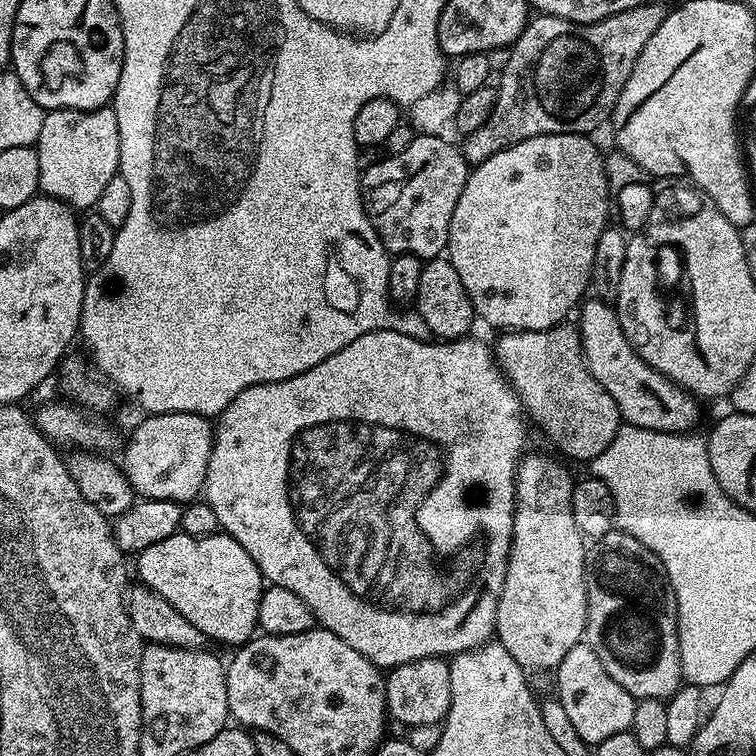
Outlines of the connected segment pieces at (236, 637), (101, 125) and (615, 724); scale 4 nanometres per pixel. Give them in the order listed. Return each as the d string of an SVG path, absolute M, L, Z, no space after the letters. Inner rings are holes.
M177 534L154 542L135 557L134 572L140 575L139 583L154 590L182 618L194 622L211 641L222 640L231 646L239 646L253 639L258 625L258 606L262 591L262 577L258 566L242 550L233 536L186 536Z
M105 106L94 110L54 108L45 111L42 130L34 147L38 158L39 191L43 195L53 196L73 210L95 209L98 198L102 198L102 189L120 170L120 135L115 107Z
M581 642L562 658L562 662L554 669L556 676L556 692L564 706L566 715L570 717L570 723L574 730L589 746L600 744L610 734L622 734L631 729L634 722L634 710L636 709L636 697L631 696L610 674L606 674L606 666L598 662L598 654L587 642Z

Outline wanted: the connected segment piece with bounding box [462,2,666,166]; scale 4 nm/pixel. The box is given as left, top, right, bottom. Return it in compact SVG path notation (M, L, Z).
M646 2L593 24L575 24L557 16L543 14L529 19L520 37L510 45L512 57L498 72L500 84L498 83L495 110L485 124L478 126L478 130L467 133L465 140L468 141L462 144L465 160L469 165L475 166L526 138L559 132L592 134L599 124L607 125L612 109L616 107L618 94L622 86L626 86L626 78L630 78L634 62L638 62L638 54L642 54L642 46L646 46L650 34L658 30L665 15L666 8L662 5Z

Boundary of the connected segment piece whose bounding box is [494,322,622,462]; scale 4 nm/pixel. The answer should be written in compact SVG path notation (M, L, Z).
M568 322L544 332L509 332L497 344L494 355L504 377L516 392L521 409L565 452L576 460L591 462L610 446L622 426L614 398L610 398L590 374L580 345L580 334Z

